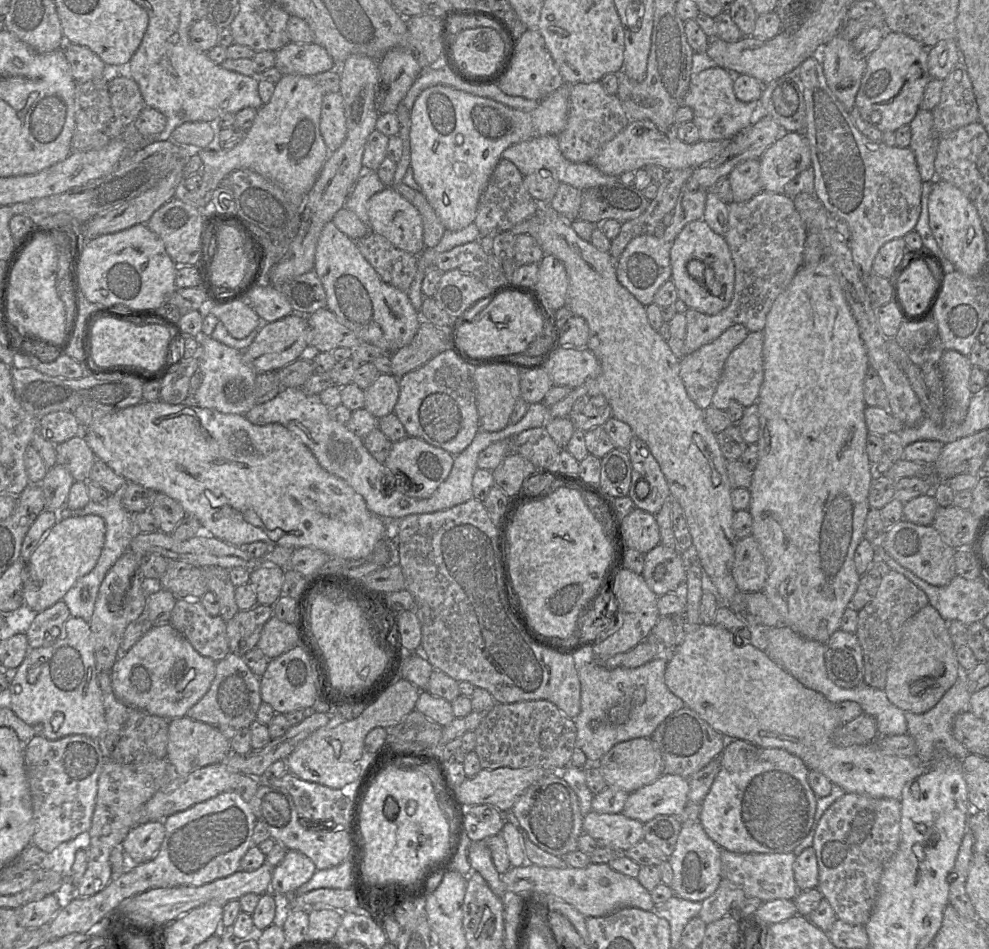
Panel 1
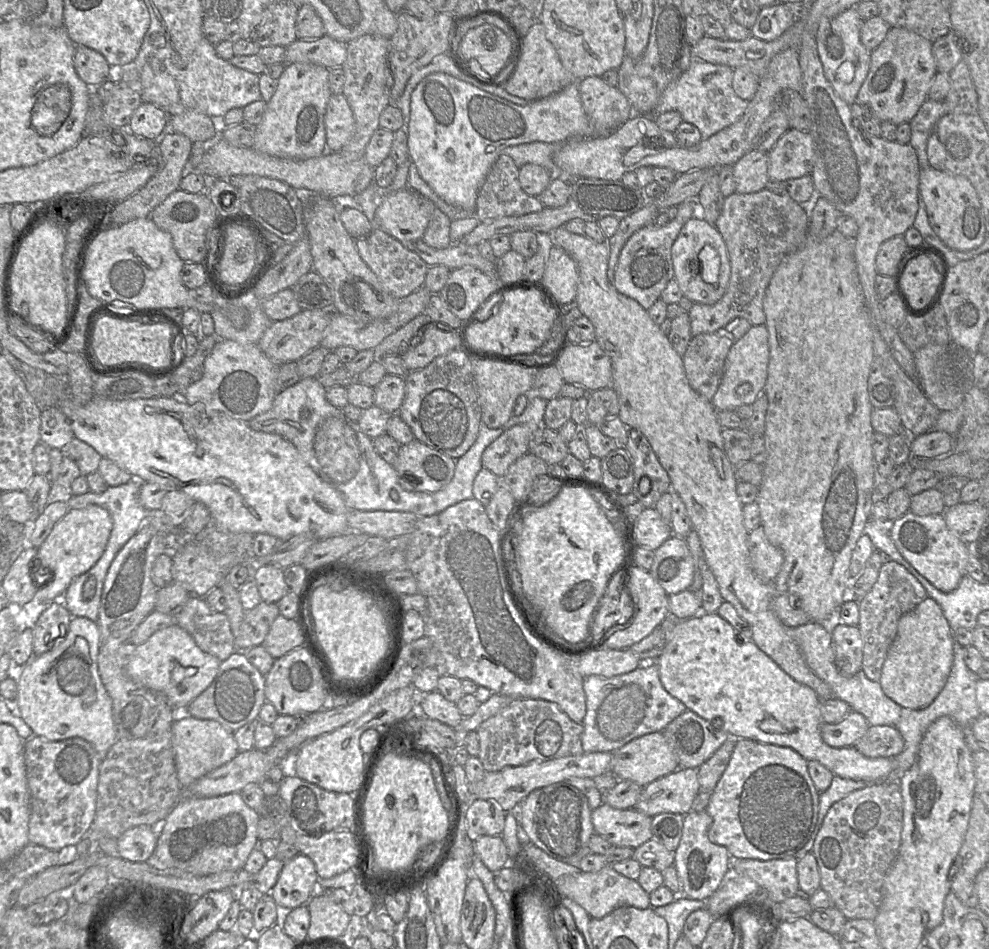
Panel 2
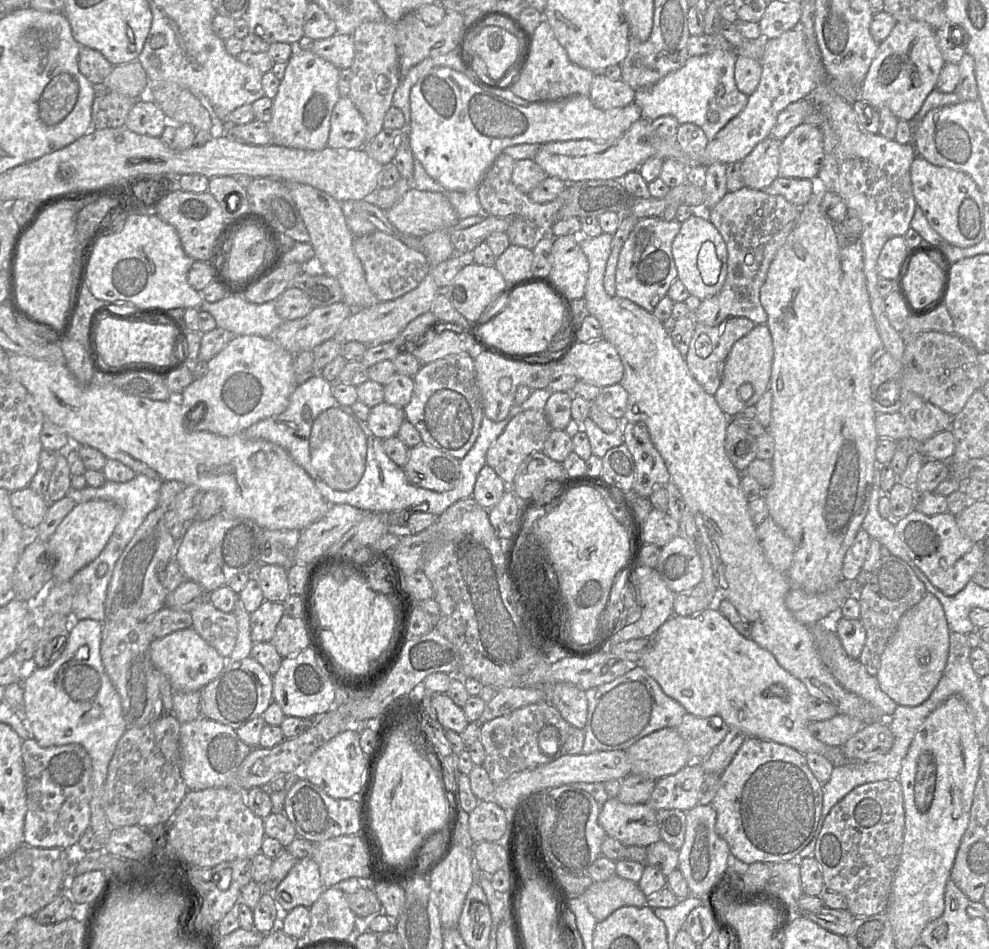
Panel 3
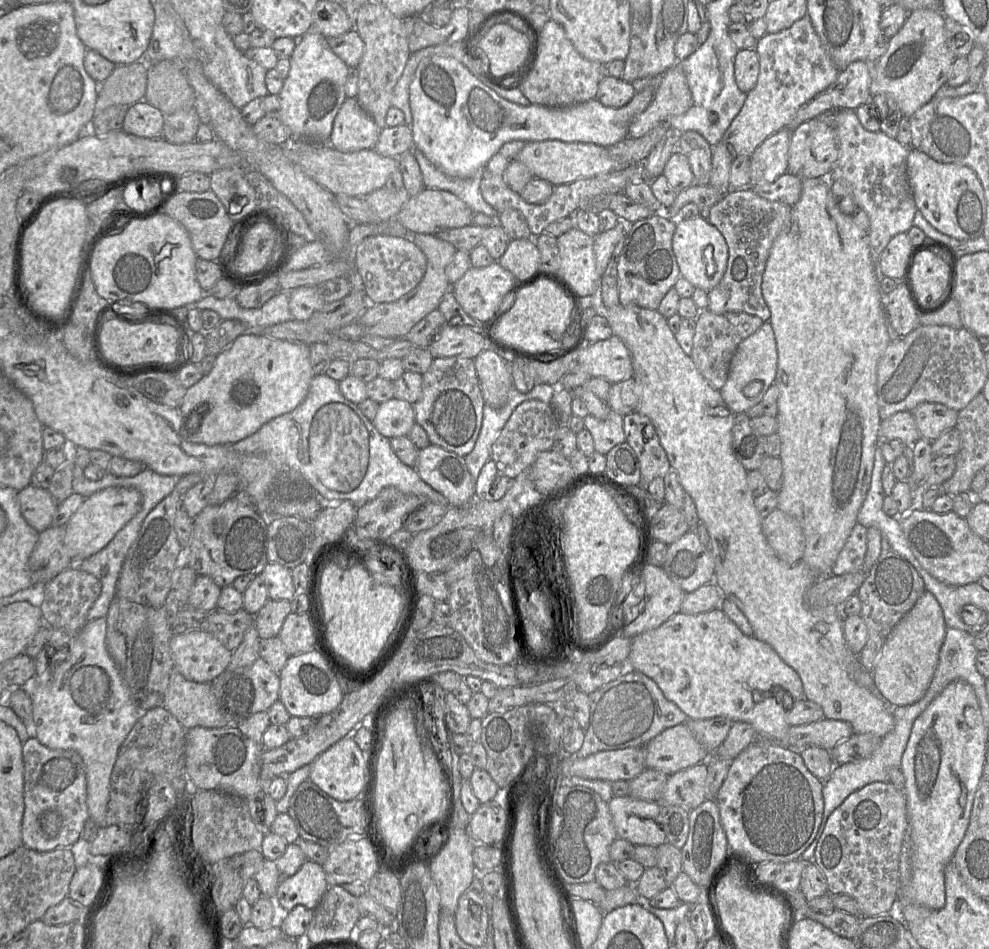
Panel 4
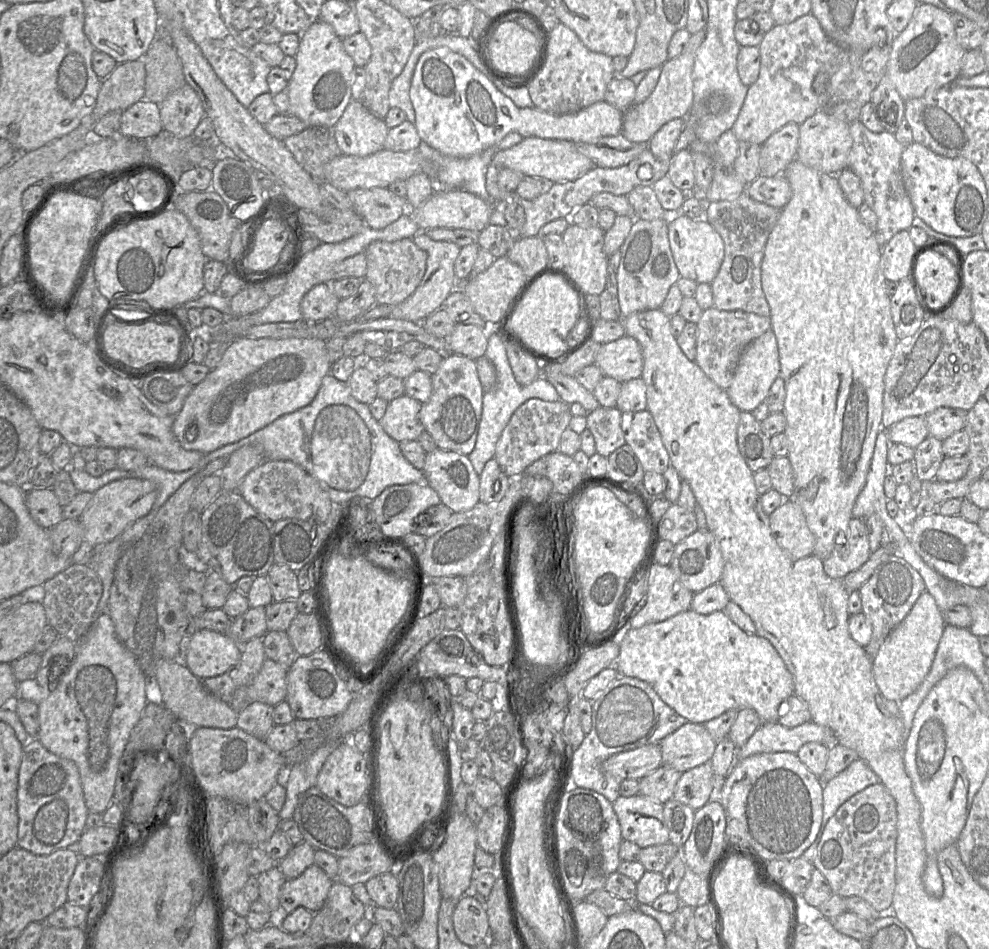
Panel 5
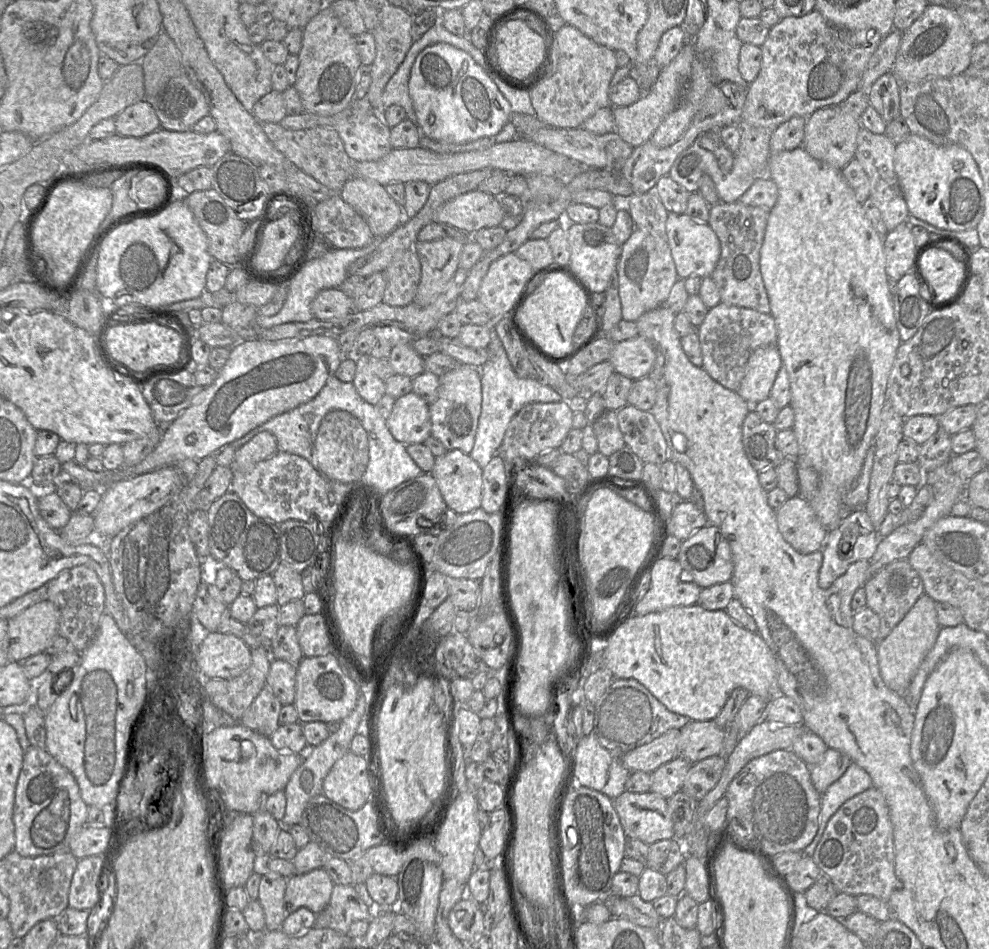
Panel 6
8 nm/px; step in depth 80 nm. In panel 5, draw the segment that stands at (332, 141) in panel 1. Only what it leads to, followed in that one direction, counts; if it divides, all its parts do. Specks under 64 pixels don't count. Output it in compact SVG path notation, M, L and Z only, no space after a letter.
M352 99L333 127L344 155L364 157L384 149L388 127L359 100Z

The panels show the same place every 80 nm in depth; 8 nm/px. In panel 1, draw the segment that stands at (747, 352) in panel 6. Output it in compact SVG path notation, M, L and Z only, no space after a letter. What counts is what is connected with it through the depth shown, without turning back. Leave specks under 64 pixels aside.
M742 324L727 328L714 341L701 346L680 360L680 377L689 398L702 410L711 405L713 394L722 375L728 355L746 338L749 331Z

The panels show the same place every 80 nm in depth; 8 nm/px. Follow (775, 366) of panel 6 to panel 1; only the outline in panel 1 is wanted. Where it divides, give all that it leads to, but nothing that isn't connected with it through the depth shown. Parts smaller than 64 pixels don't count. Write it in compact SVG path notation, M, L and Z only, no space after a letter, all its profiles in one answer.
M763 331L749 332L746 338L728 355L712 397L712 406L720 410L726 410L732 402L737 402L747 407L757 401L764 376L763 339Z

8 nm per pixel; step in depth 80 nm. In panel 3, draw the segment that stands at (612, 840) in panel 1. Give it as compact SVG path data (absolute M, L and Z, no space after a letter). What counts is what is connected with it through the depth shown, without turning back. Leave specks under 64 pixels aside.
M608 798L601 806L599 825L624 846L647 847L661 840L657 811L645 804L624 804Z

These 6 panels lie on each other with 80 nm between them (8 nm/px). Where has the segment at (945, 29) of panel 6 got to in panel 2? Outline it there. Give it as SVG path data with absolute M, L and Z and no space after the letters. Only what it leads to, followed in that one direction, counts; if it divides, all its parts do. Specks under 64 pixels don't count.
M891 27L884 40L871 52L870 69L856 101L868 106L881 122L889 121L896 126L910 123L928 98L937 73L932 44L911 30Z

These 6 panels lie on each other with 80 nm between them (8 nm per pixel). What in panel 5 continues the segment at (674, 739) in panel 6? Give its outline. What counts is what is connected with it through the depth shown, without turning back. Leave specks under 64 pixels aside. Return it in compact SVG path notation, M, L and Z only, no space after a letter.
M651 744L612 755L601 764L601 770L617 779L640 780L661 765L660 746Z

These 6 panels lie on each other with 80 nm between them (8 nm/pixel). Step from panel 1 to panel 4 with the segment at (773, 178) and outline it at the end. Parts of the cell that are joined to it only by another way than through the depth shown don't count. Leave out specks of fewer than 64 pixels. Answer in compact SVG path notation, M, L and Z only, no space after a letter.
M813 118L791 131L787 172L801 179L819 178L832 171L838 156L834 127Z

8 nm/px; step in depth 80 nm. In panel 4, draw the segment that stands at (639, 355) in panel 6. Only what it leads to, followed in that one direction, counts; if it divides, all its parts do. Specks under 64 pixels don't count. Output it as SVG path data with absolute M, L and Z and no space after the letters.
M617 336L597 342L582 342L576 351L577 363L591 377L602 377L611 384L633 377L630 352Z

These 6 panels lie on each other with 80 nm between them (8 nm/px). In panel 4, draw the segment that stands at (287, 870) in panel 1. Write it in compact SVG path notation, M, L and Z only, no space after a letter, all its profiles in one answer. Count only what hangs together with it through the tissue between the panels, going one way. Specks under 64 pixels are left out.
M306 860L294 875L279 883L274 899L287 911L296 905L313 910L328 887L322 866Z

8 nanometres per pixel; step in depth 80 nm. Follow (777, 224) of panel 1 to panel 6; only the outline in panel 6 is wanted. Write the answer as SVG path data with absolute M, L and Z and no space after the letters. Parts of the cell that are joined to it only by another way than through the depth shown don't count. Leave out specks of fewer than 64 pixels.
M739 201L718 202L710 207L708 224L716 233L721 245L720 258L711 277L719 290L722 303L750 308L764 314L771 313L759 264L769 210L764 207L747 206Z

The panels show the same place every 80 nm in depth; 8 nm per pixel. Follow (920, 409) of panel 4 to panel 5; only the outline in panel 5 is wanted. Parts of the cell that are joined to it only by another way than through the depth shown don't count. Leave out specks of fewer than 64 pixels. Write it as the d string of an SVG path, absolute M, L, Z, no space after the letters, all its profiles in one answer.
M940 407L925 416L929 436L940 441L964 429L967 411L960 408Z

